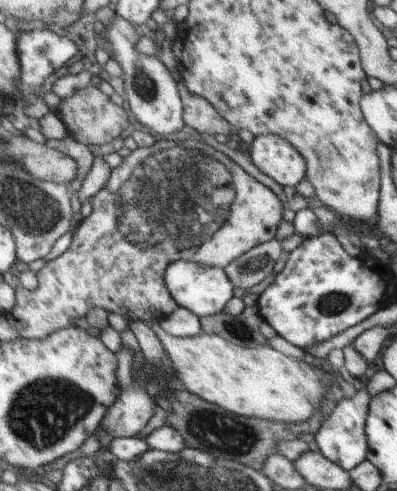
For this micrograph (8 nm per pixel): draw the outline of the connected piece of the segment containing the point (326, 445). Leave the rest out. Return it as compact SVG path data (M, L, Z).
M362 387L352 398L344 398L336 405L331 414L323 420L323 424L315 434L316 444L320 453L334 464L350 473L362 460L366 459L368 451L365 434L365 421L369 410L370 394L368 388Z

